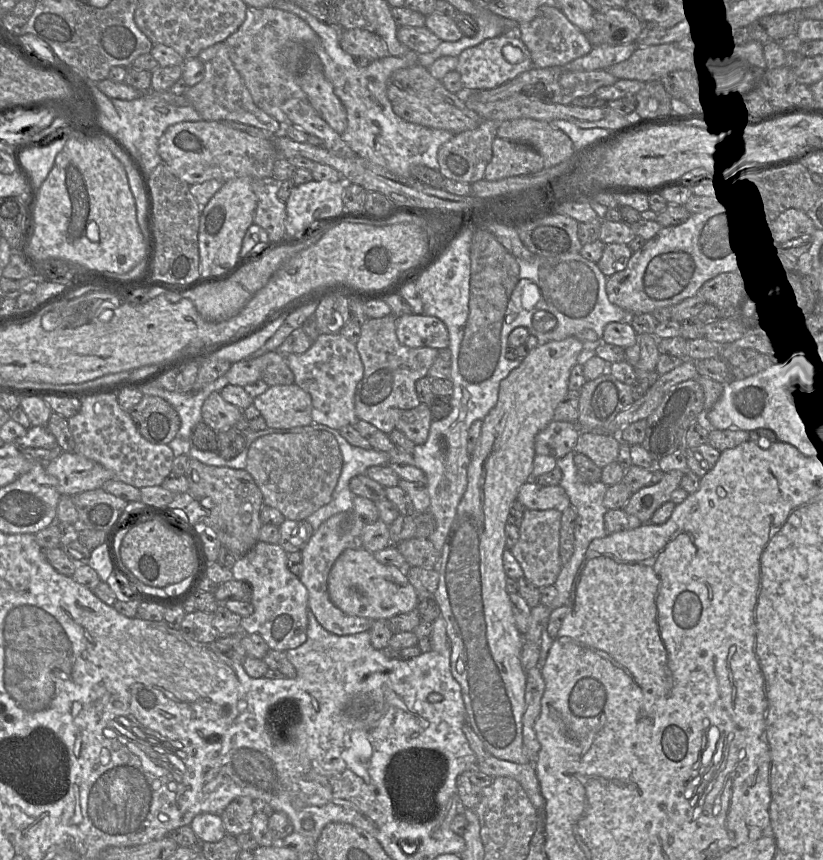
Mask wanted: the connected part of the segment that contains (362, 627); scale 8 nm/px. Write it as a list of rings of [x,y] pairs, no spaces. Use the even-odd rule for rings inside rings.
[[[353,510],[337,513],[314,531],[301,550],[302,573],[299,579],[308,590],[308,610],[313,612],[325,630],[335,635],[346,636],[369,631],[374,623],[368,618],[345,614],[332,603],[328,593],[328,575],[334,562],[346,549],[361,547],[361,533],[365,525],[364,520]]]

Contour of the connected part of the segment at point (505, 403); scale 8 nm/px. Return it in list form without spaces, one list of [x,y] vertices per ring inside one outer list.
[[[574,336],[538,345],[501,381],[497,403],[483,419],[481,435],[468,465],[467,487],[457,506],[437,566],[439,584],[433,599],[438,603],[446,623],[451,650],[451,673],[461,687],[466,723],[492,756],[518,764],[529,763],[524,754],[522,735],[527,673],[520,661],[524,636],[516,627],[506,590],[507,576],[503,566],[503,553],[507,549],[505,527],[519,489],[532,479],[536,456],[535,438],[553,421],[555,409],[569,391],[571,369],[577,364],[582,349],[581,341]]]

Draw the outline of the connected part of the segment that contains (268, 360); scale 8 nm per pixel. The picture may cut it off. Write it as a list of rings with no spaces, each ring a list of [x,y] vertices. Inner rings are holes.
[[[278,351],[267,352],[256,358],[231,363],[224,376],[229,384],[244,387],[261,379],[262,372],[269,364],[280,361],[285,361],[285,356]]]

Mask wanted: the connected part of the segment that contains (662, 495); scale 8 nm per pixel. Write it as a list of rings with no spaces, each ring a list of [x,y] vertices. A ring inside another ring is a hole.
[[[673,470],[664,473],[662,479],[633,493],[622,508],[629,515],[638,518],[641,523],[647,523],[654,512],[665,502],[670,501],[671,494],[680,487],[684,473]]]

